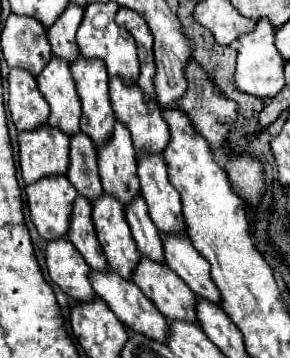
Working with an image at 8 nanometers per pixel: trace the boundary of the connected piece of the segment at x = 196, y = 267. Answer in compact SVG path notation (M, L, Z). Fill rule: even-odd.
M186 234L164 236L164 256L168 268L174 270L198 298L220 306L220 292L210 278L208 260L194 250Z

